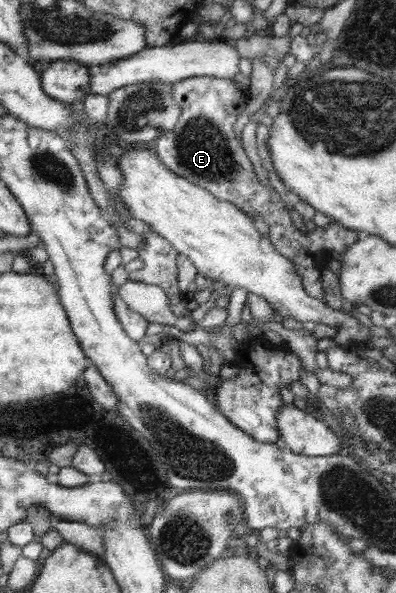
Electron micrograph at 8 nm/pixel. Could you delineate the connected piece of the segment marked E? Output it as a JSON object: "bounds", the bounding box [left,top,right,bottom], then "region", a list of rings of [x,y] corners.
{"bounds":[152,76,356,299],"region":[[[196,76],[172,83],[172,100],[178,104],[181,114],[172,129],[160,133],[153,140],[152,151],[168,170],[176,173],[176,176],[185,178],[191,184],[207,190],[214,198],[231,202],[247,215],[260,216],[264,220],[264,224],[268,226],[270,244],[280,255],[288,258],[288,261],[292,261],[292,268],[296,269],[296,273],[300,275],[300,281],[302,281],[302,287],[306,294],[316,299],[324,299],[324,292],[320,286],[320,272],[323,270],[323,266],[333,265],[330,252],[342,254],[352,242],[356,242],[356,231],[344,228],[334,219],[330,219],[325,226],[315,226],[312,231],[307,231],[304,234],[290,221],[288,211],[284,208],[284,202],[278,193],[270,186],[260,184],[260,180],[254,173],[252,162],[248,160],[240,139],[236,138],[232,129],[232,124],[236,122],[236,118],[240,116],[240,112],[244,110],[246,102],[248,102],[248,95],[246,89],[236,88],[234,81],[226,78]]]}

